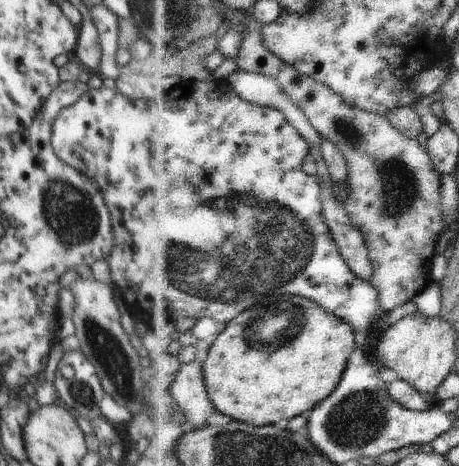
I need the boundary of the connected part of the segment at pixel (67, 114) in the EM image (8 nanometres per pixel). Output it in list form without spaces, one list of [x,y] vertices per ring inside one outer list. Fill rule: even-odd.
[[[207,74],[200,79],[186,80],[186,82],[173,87],[173,91],[169,93],[167,99],[131,99],[120,94],[117,89],[105,86],[89,89],[78,99],[76,104],[72,104],[68,108],[61,108],[58,112],[54,126],[52,126],[52,148],[60,160],[67,162],[75,169],[82,170],[84,174],[92,176],[100,186],[100,192],[102,192],[104,200],[110,208],[110,214],[112,214],[114,248],[108,257],[110,276],[113,278],[114,287],[122,292],[126,302],[128,321],[141,333],[150,331],[179,332],[188,324],[201,318],[213,318],[217,323],[226,322],[228,324],[240,314],[245,313],[246,310],[254,310],[254,306],[262,306],[262,304],[276,306],[276,302],[280,302],[285,294],[304,296],[304,298],[318,302],[322,308],[332,314],[337,314],[344,322],[352,324],[356,332],[366,332],[369,335],[377,330],[378,318],[384,313],[380,290],[372,282],[368,282],[352,270],[350,263],[342,254],[341,246],[338,246],[333,227],[329,225],[328,218],[326,218],[326,206],[322,201],[322,178],[319,175],[309,175],[305,170],[305,160],[311,154],[310,142],[304,138],[304,134],[294,124],[288,122],[288,118],[282,110],[262,106],[242,98],[234,90],[229,78],[217,79],[213,74]],[[182,188],[184,188],[184,192],[188,192],[188,202],[192,202],[192,192],[196,196],[194,198],[196,204],[190,206],[188,210],[182,210]],[[126,226],[132,228],[132,234],[124,234]],[[122,234],[130,236],[130,238],[126,240]]]

